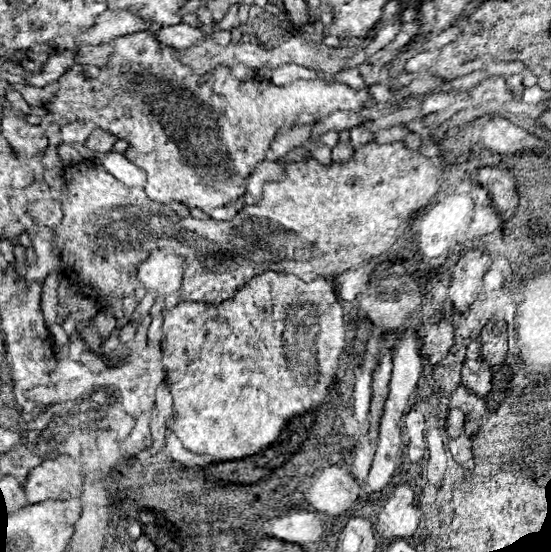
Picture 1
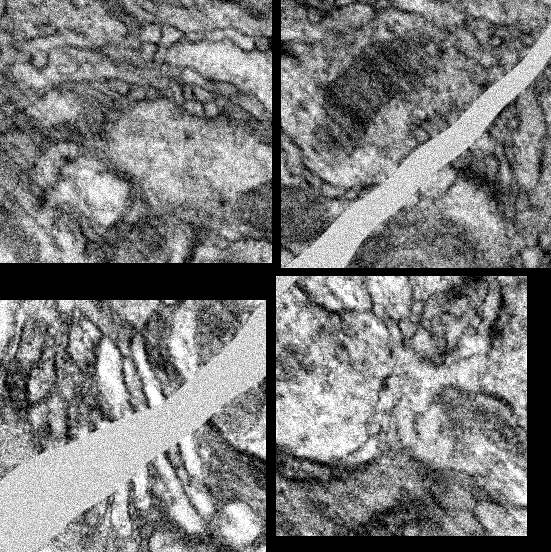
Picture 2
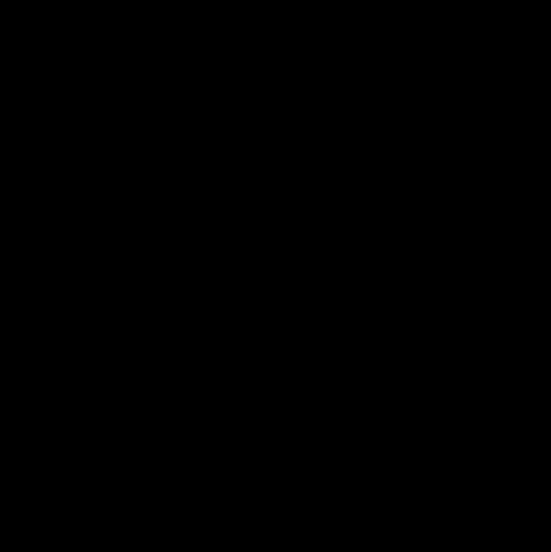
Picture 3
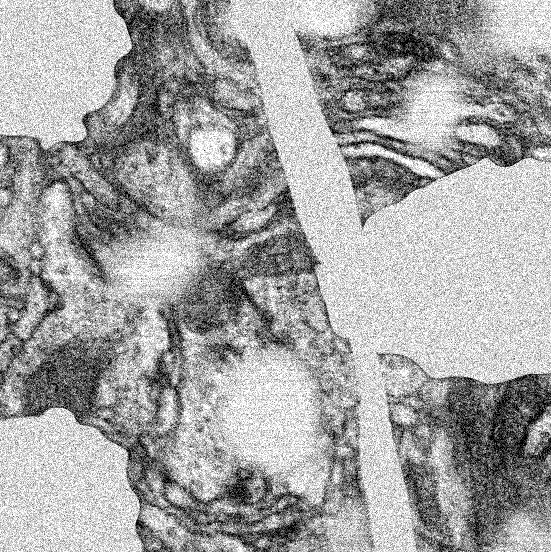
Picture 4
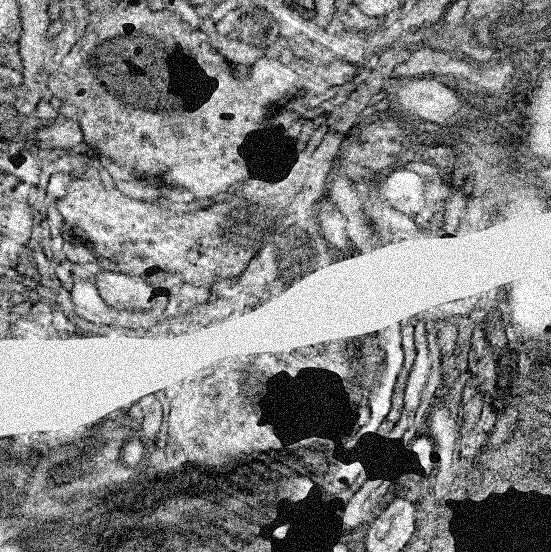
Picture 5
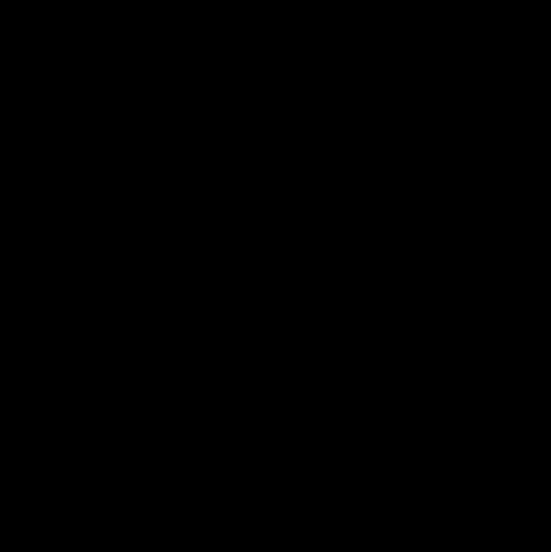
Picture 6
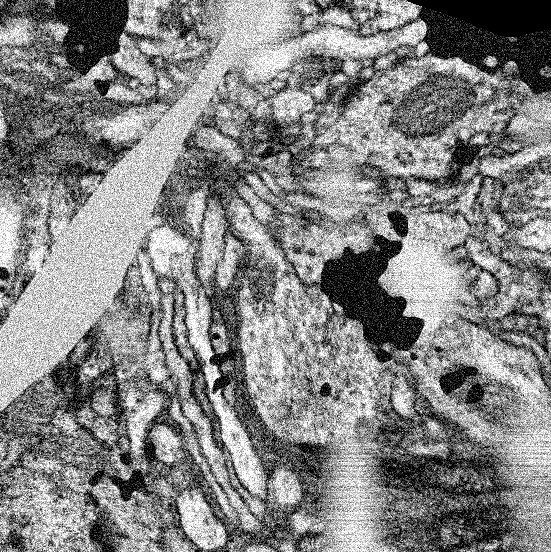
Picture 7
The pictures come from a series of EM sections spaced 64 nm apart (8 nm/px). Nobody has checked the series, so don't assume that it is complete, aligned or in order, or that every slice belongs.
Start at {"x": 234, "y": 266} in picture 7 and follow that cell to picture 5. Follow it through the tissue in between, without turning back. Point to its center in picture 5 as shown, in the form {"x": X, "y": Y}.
{"x": 333, "y": 224}

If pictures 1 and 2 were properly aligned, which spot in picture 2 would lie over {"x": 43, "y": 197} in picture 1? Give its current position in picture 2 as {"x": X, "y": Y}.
{"x": 523, "y": 218}

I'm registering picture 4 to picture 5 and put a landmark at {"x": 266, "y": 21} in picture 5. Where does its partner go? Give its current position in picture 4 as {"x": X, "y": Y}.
{"x": 1, "y": 268}

